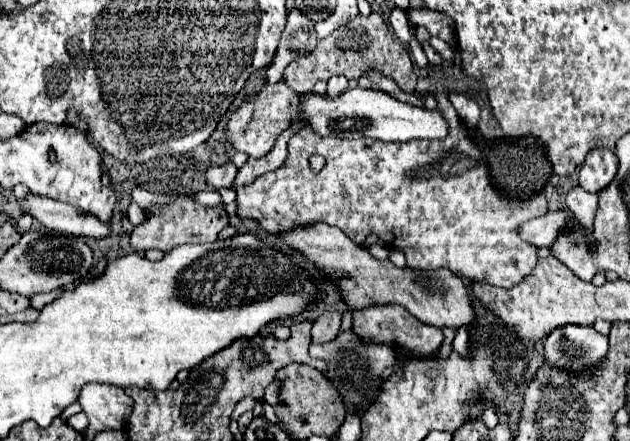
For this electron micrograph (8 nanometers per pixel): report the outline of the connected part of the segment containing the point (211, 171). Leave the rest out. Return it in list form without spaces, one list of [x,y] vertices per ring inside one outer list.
[[[228,162],[222,166],[210,166],[206,170],[206,182],[216,190],[218,188],[232,188],[236,172],[238,172],[238,166],[234,162]]]

